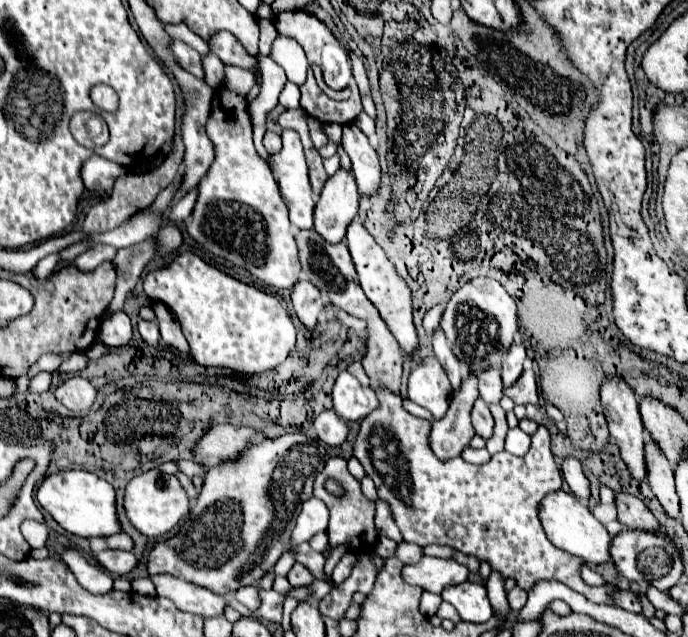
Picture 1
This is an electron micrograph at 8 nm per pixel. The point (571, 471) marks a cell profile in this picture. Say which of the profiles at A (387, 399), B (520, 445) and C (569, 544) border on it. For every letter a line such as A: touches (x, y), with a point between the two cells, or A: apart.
A: touches (561, 473)
B: apart
C: touches (578, 498)

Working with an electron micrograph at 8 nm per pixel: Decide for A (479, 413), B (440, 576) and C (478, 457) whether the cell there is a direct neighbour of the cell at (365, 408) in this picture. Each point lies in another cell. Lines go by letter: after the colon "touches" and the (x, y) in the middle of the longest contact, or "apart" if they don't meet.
A: apart
B: apart
C: apart

